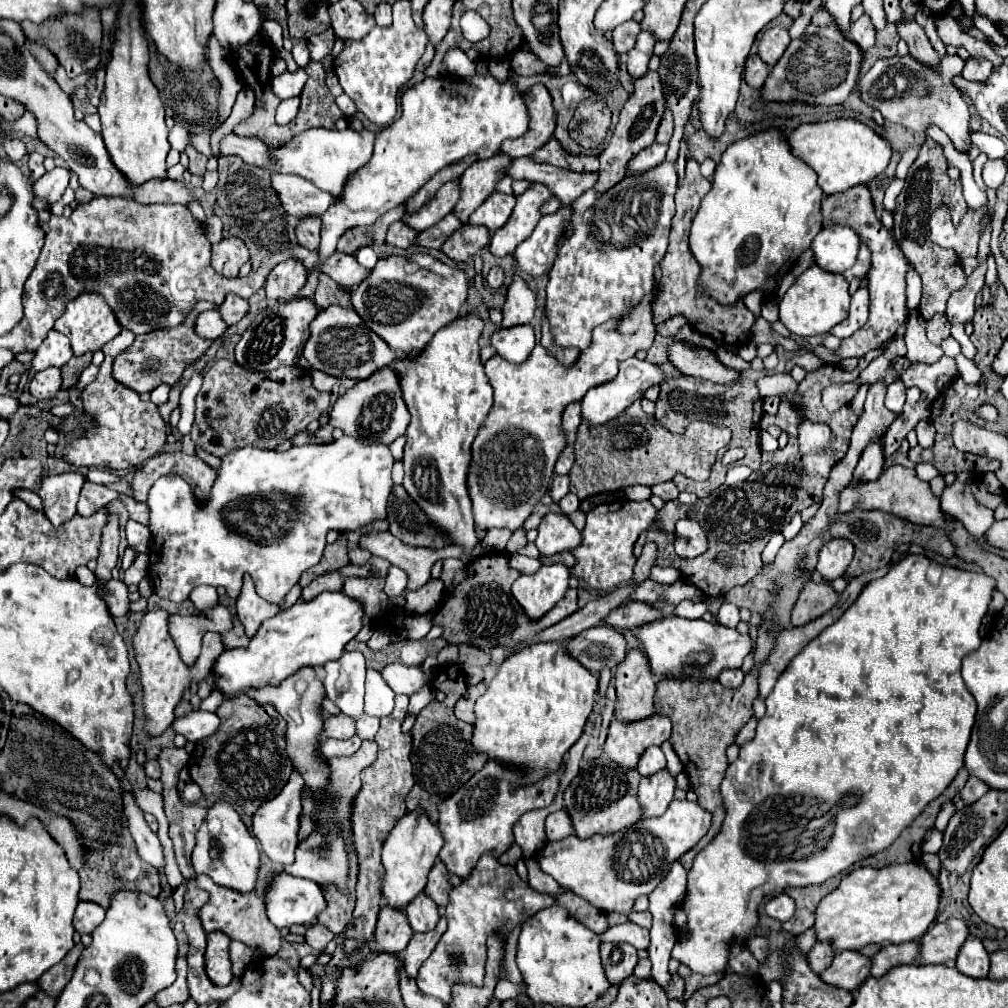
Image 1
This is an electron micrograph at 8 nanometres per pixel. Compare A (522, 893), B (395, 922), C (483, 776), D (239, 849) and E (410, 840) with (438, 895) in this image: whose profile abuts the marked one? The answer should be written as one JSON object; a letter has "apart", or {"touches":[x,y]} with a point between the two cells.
{"A":{"touches":[447,896]},"B":"apart","C":{"touches":[444,865]},"D":"apart","E":{"touches":[428,874]}}

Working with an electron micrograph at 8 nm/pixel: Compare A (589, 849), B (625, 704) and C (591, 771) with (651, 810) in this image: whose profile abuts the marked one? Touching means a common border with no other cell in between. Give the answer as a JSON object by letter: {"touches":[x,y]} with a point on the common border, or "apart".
{"A":{"touches":[660,814]},"B":"apart","C":{"touches":[637,798]}}

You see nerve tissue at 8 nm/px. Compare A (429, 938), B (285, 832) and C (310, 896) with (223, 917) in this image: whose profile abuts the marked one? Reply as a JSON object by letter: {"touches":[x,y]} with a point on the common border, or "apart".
{"A":"apart","B":"apart","C":{"touches":[266,916]}}

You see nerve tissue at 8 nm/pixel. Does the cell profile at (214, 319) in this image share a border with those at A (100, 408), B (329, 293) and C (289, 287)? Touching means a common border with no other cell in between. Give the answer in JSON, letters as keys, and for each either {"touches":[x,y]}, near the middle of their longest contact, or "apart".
{"A":"apart","B":"apart","C":"apart"}

